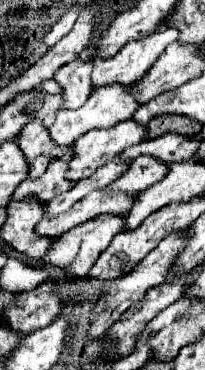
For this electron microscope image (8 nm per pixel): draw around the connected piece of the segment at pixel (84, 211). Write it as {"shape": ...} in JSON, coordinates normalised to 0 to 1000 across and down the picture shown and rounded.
{"shape":[[[517,508],[439,519],[439,530],[400,535],[380,551],[361,551],[332,573],[293,578],[283,589],[244,595],[244,589],[205,589],[176,605],[176,627],[195,638],[244,638],[244,643],[283,643],[302,627],[332,627],[361,611],[390,611],[410,600],[439,600],[478,584],[585,584],[605,578],[634,551],[654,551],[644,541],[654,530],[595,524],[595,519],[517,519]]]}

